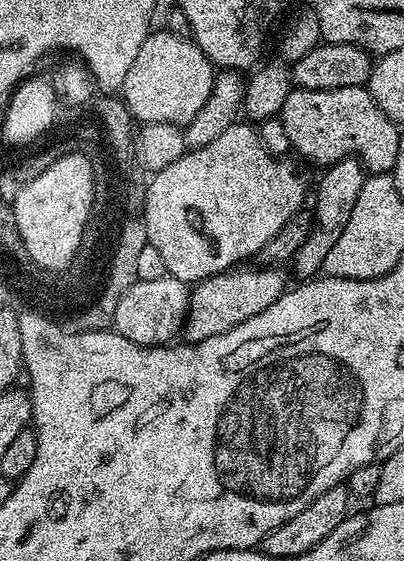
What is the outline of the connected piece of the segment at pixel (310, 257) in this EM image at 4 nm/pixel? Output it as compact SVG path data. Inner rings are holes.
M349 158L339 160L333 164L327 165L323 169L324 177L320 180L320 185L315 185L314 196L316 192L316 212L314 211L314 223L310 234L306 238L306 242L302 242L302 246L298 246L296 256L293 256L290 261L290 268L300 275L300 278L312 278L323 269L326 262L326 254L330 254L330 250L334 247L334 242L338 242L338 237L342 235L342 230L346 230L346 222L350 219L350 213L354 210L354 201L358 199L358 194L362 190L366 179L366 169L359 160Z

